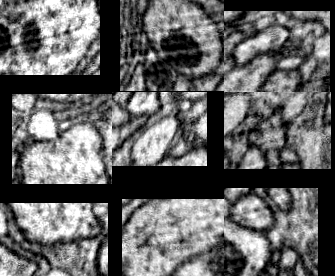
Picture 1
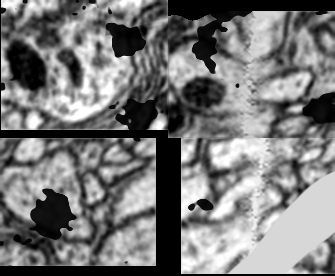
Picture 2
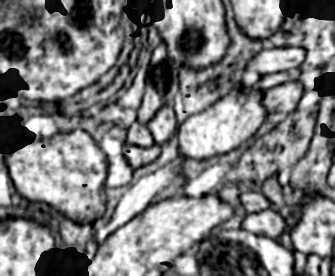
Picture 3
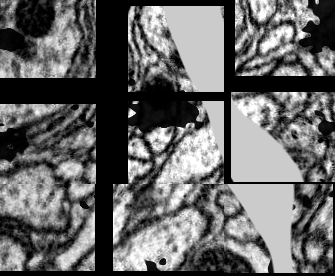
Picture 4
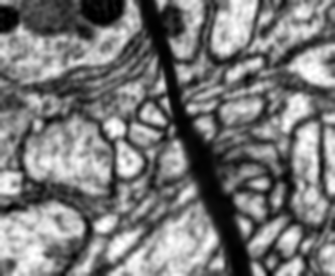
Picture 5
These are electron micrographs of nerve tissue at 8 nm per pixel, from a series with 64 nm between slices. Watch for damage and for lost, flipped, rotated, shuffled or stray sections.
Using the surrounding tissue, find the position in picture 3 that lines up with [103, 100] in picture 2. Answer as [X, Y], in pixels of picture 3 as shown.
[92, 79]

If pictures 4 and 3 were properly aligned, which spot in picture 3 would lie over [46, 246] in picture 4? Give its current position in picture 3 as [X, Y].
[78, 226]

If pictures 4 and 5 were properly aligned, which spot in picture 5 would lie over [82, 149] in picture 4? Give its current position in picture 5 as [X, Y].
[129, 111]

